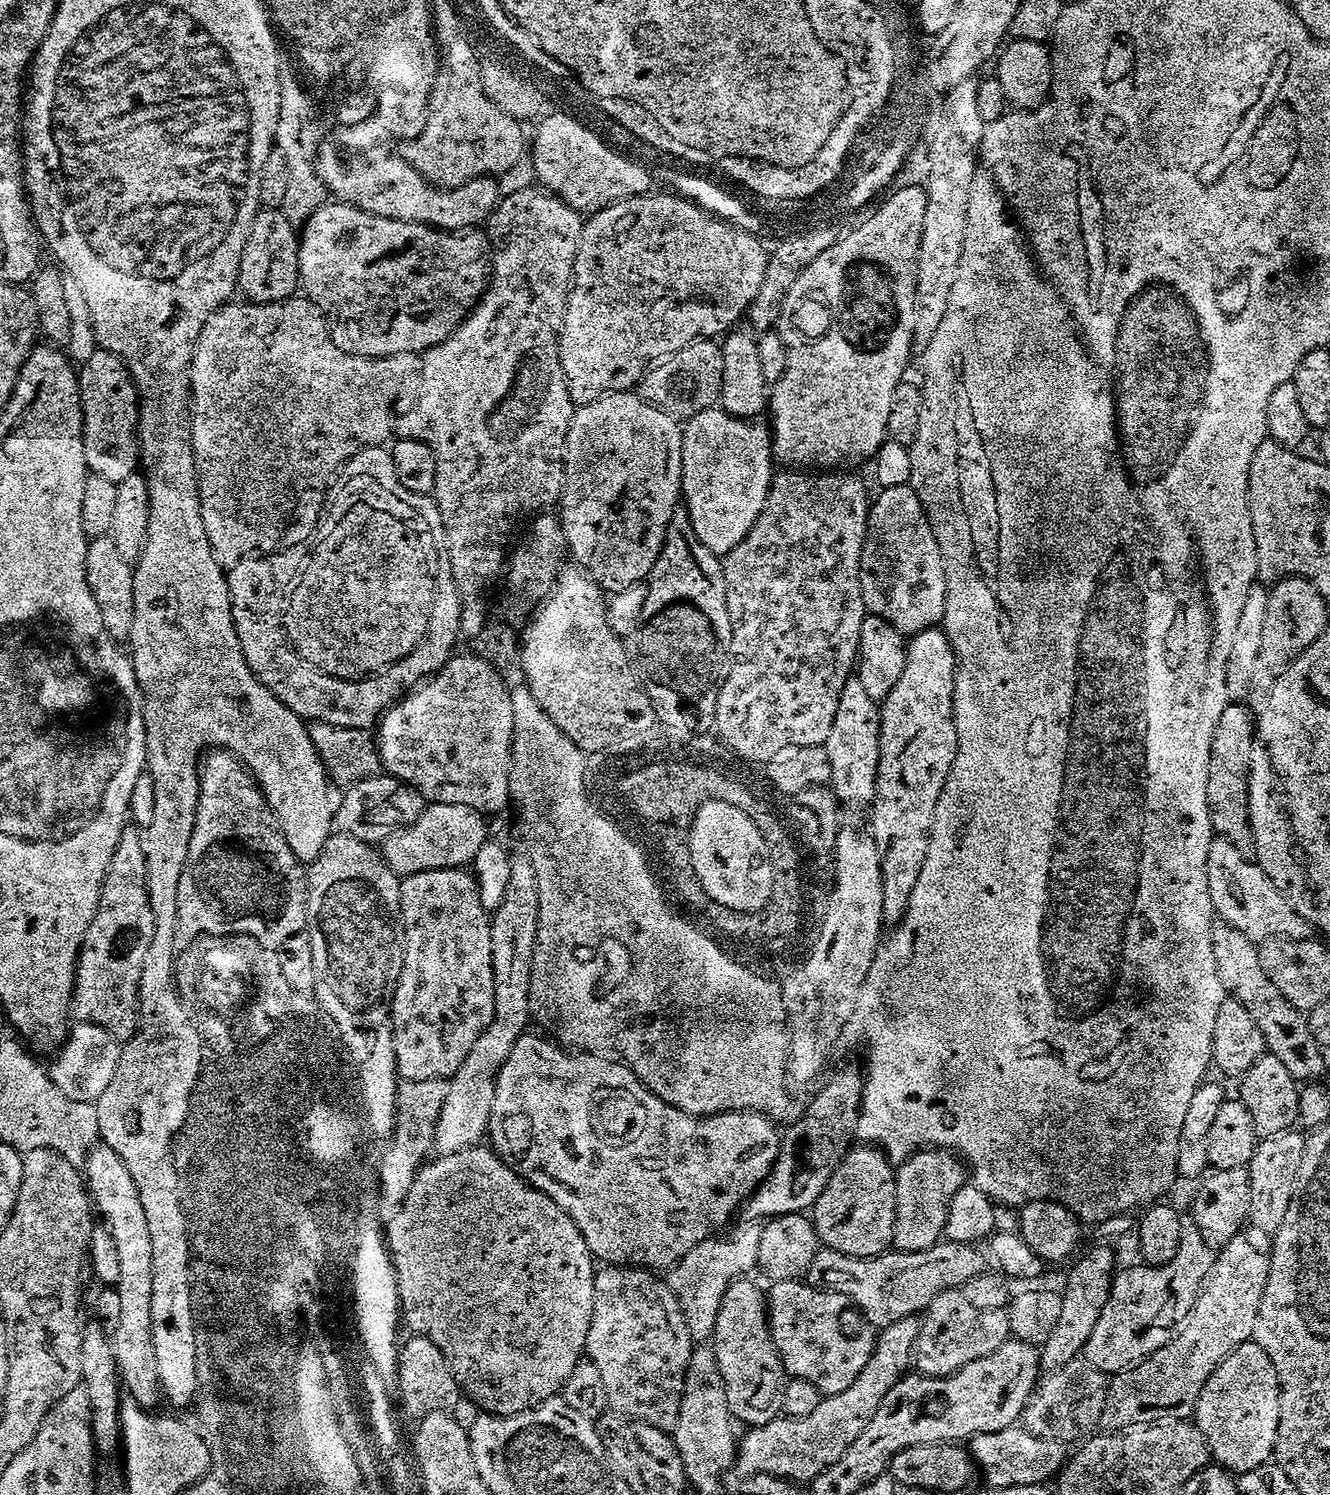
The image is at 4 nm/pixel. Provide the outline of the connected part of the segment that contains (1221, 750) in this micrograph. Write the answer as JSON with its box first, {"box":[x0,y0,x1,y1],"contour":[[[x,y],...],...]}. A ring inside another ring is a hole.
{"box":[1208,703,1257,858],"contour":[[[1229,703],[1214,734],[1208,771],[1208,805],[1213,833],[1219,839],[1221,836],[1230,847],[1237,848],[1242,854],[1241,857],[1252,858],[1256,854],[1256,838],[1248,805],[1248,782],[1252,778],[1252,744],[1256,740],[1257,717],[1248,708],[1239,710],[1236,704]]]}

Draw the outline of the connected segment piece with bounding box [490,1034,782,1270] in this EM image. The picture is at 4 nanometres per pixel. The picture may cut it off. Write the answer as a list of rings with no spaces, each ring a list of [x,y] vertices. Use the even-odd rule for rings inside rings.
[[[525,1034],[516,1043],[506,1066],[500,1072],[496,1104],[492,1107],[490,1144],[496,1155],[509,1165],[524,1164],[522,1172],[525,1177],[549,1176],[549,1180],[542,1184],[543,1191],[580,1227],[586,1246],[601,1265],[645,1270],[675,1268],[682,1258],[686,1258],[686,1254],[694,1250],[694,1246],[705,1243],[711,1237],[708,1236],[711,1232],[726,1227],[731,1222],[732,1215],[754,1196],[761,1183],[771,1176],[776,1159],[780,1156],[782,1136],[779,1131],[776,1133],[777,1125],[762,1113],[722,1112],[719,1116],[691,1116],[674,1106],[664,1104],[662,1098],[654,1095],[627,1064],[615,1062],[600,1054],[577,1054],[575,1051],[565,1050],[551,1039],[543,1040],[540,1036],[532,1035]]]

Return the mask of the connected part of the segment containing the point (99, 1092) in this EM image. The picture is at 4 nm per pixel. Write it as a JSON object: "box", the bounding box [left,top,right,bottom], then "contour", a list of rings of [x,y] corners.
{"box":[49,1022,123,1104],"contour":[[[91,1022],[73,1025],[67,1042],[53,1057],[49,1078],[51,1085],[74,1102],[96,1104],[116,1079],[123,1051],[118,1042],[119,1039],[103,1026]]]}

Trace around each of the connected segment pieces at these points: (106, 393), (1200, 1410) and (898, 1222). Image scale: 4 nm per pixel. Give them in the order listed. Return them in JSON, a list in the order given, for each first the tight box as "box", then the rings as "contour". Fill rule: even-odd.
[{"box":[78,350,142,486],"contour":[[[95,350],[78,372],[80,381],[80,405],[84,411],[84,449],[86,450],[86,468],[91,475],[107,478],[118,486],[127,485],[130,474],[141,467],[140,459],[140,409],[142,397],[135,380],[128,372],[128,365],[113,352]]]},{"box":[1194,1342,1280,1474],"contour":[[[1254,1342],[1241,1346],[1232,1356],[1227,1356],[1220,1367],[1208,1377],[1200,1400],[1194,1406],[1194,1423],[1206,1438],[1212,1460],[1219,1467],[1233,1474],[1256,1472],[1273,1463],[1276,1454],[1276,1439],[1280,1425],[1280,1379],[1274,1370],[1274,1362]]]},{"box":[894,1150,966,1240],"contour":[[[925,1150],[917,1152],[909,1160],[903,1161],[899,1165],[894,1185],[894,1200],[900,1205],[894,1208],[894,1236],[900,1240],[920,1240],[924,1232],[914,1225],[908,1224],[908,1220],[920,1224],[924,1220],[924,1215],[929,1212],[932,1215],[932,1224],[936,1230],[943,1230],[948,1221],[948,1206],[954,1194],[966,1186],[966,1164],[961,1157],[954,1152],[943,1150]],[[904,1204],[912,1204],[912,1208],[907,1208]],[[928,1204],[928,1208],[926,1205]]]}]

